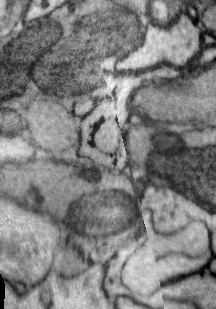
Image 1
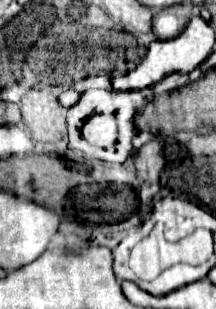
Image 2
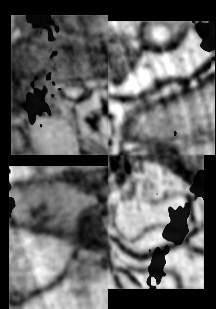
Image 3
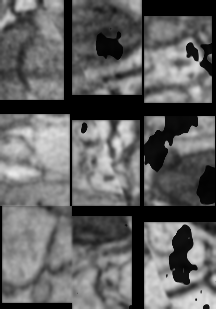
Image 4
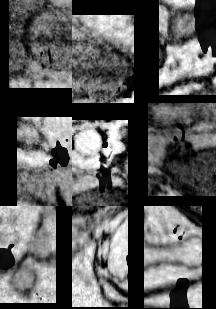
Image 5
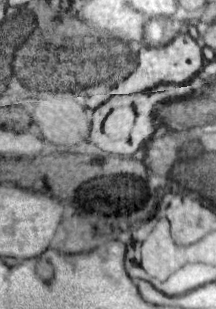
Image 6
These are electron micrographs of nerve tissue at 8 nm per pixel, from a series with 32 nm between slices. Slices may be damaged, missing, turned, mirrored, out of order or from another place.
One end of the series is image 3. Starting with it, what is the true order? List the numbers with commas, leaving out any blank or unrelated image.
3, 2, 1, 6, 5, 4

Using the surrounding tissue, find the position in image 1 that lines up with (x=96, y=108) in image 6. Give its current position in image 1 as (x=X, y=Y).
(x=85, y=118)

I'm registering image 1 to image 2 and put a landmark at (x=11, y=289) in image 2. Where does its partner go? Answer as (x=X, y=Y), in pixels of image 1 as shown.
(x=30, y=304)

